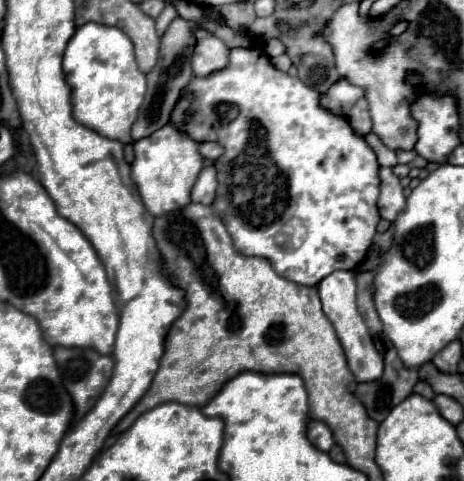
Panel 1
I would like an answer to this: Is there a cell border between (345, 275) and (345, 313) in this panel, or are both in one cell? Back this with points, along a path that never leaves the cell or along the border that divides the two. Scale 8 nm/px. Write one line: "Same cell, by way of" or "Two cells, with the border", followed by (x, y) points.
Same cell, by way of (346, 294)

